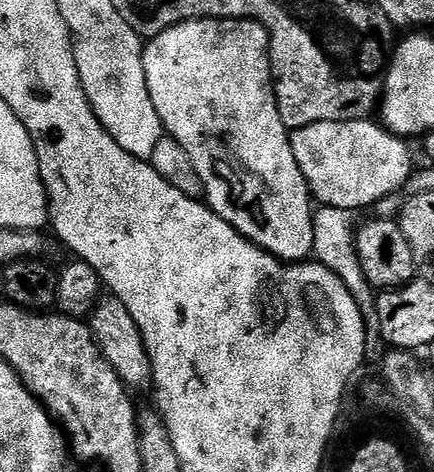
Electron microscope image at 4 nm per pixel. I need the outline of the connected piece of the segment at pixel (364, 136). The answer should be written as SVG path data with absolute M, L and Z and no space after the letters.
M371 118L354 121L322 121L291 132L294 161L306 177L308 190L317 204L358 213L363 207L375 208L396 190L407 188L414 174L412 155L403 138L393 135Z

